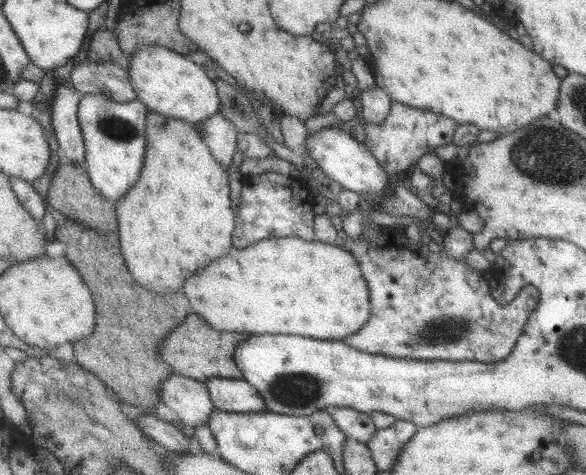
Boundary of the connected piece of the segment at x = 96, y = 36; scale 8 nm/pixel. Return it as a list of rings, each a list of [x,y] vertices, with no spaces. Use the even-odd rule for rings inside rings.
[[[104,26],[93,33],[86,56],[91,61],[117,61],[127,70],[130,69],[132,57],[119,46],[117,36]]]

